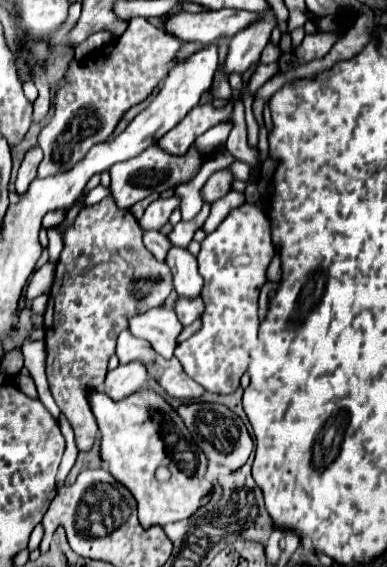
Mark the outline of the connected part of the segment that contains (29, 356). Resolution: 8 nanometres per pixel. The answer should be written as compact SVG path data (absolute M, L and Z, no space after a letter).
M24 342L24 366L30 370L30 376L36 382L38 388L38 398L40 402L48 408L48 412L52 412L54 418L60 416L60 408L56 406L50 390L48 390L48 382L46 382L46 374L44 374L44 364L46 364L46 350L44 350L44 342Z

